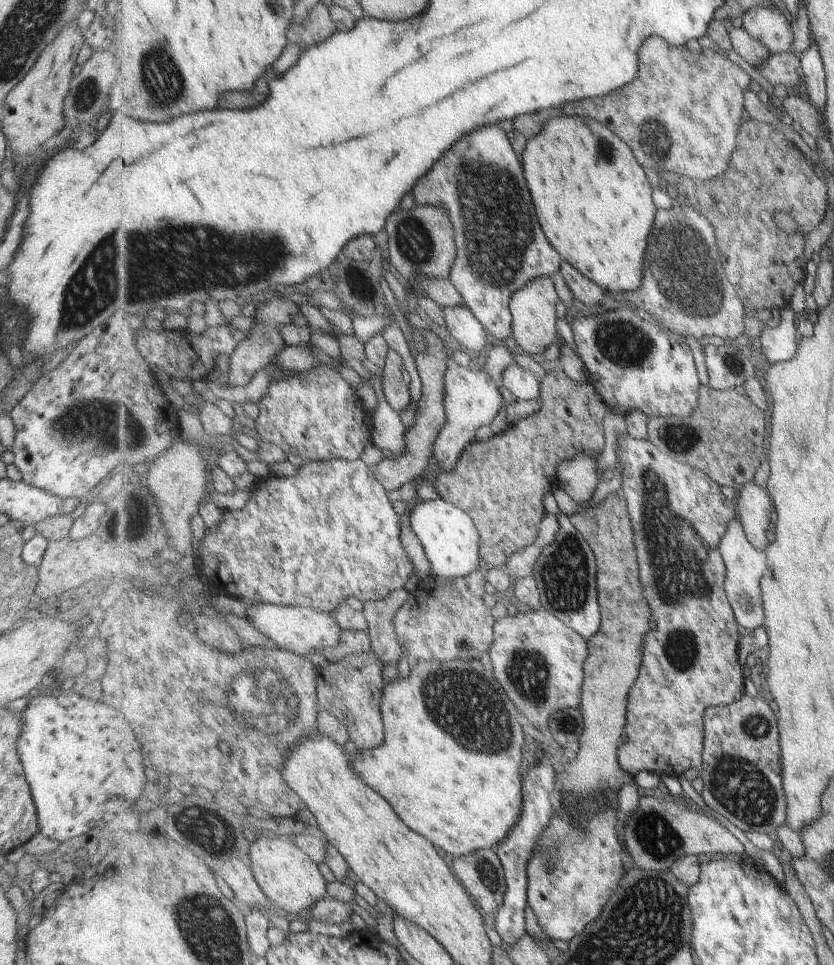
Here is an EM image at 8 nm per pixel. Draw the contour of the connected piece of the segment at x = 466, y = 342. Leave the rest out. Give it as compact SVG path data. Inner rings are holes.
M445 307L444 317L447 324L445 334L457 340L461 347L471 354L483 348L489 341L490 337L483 323L469 307Z

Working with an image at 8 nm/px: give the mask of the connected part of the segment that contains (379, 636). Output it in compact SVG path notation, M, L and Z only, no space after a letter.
M395 592L389 600L369 601L363 604L372 650L381 657L384 665L388 662L398 662L401 658L402 642L396 632L393 619L404 604L399 592Z

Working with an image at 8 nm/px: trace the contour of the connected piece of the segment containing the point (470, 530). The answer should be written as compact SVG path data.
M441 496L417 503L410 514L410 524L423 543L432 566L439 577L463 578L475 572L479 566L480 531L472 516L455 503Z

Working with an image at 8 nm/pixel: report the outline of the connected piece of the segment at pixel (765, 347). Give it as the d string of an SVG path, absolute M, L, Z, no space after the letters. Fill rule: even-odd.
M785 307L781 309L781 322L777 325L769 322L763 328L759 328L758 335L761 344L761 351L770 363L787 362L794 357L797 343L796 315Z

